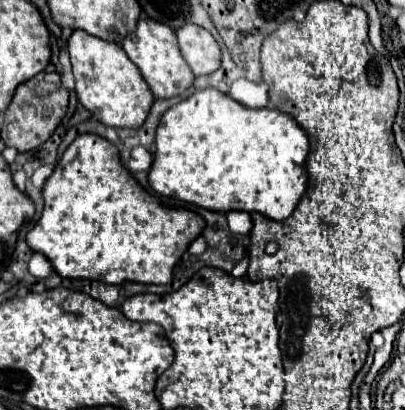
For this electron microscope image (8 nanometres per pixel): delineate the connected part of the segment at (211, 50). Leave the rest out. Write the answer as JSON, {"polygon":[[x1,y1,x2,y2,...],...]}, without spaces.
{"polygon":[[186,24,180,30,176,30,176,34,178,34,182,56,186,58,186,62,190,64,196,76,212,74,220,68,222,52,220,52,218,42,208,30,196,24]]}

